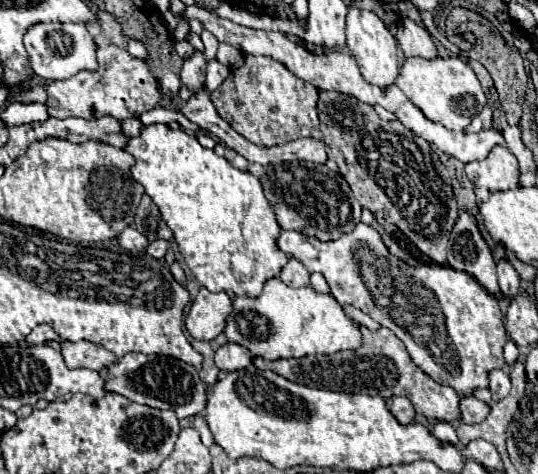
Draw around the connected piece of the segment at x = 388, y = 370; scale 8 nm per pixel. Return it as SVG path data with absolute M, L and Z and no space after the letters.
M358 325L362 333L362 345L356 351L340 351L334 355L320 355L320 357L302 357L302 359L280 359L280 361L264 361L262 357L254 357L254 365L258 369L272 369L282 377L296 381L300 385L308 385L314 389L328 389L328 391L344 391L344 393L364 393L364 395L378 395L382 399L392 399L396 395L408 397L416 409L416 413L438 419L438 421L458 421L458 393L452 387L440 385L430 379L424 371L420 371L408 351L406 345L390 331L380 327L378 331L370 331L364 325Z

